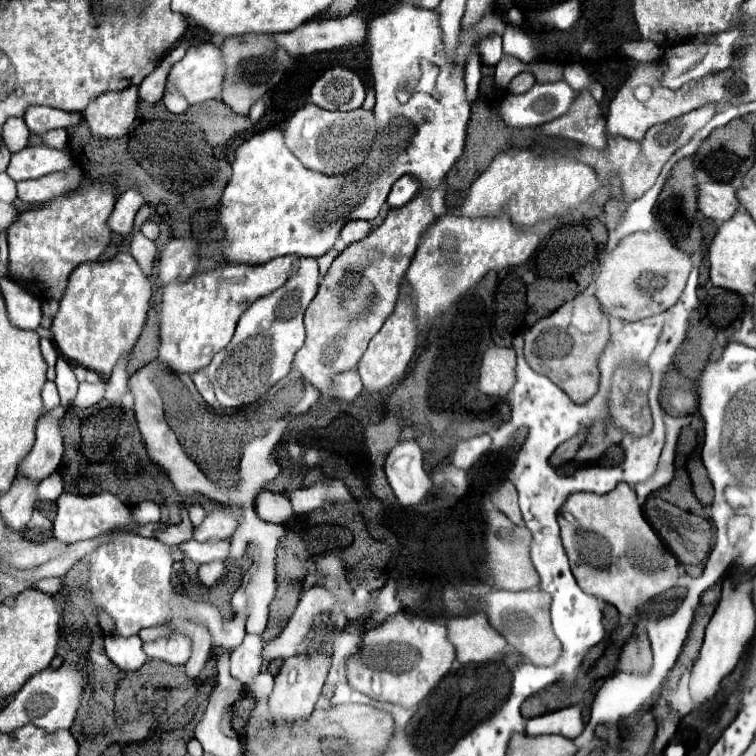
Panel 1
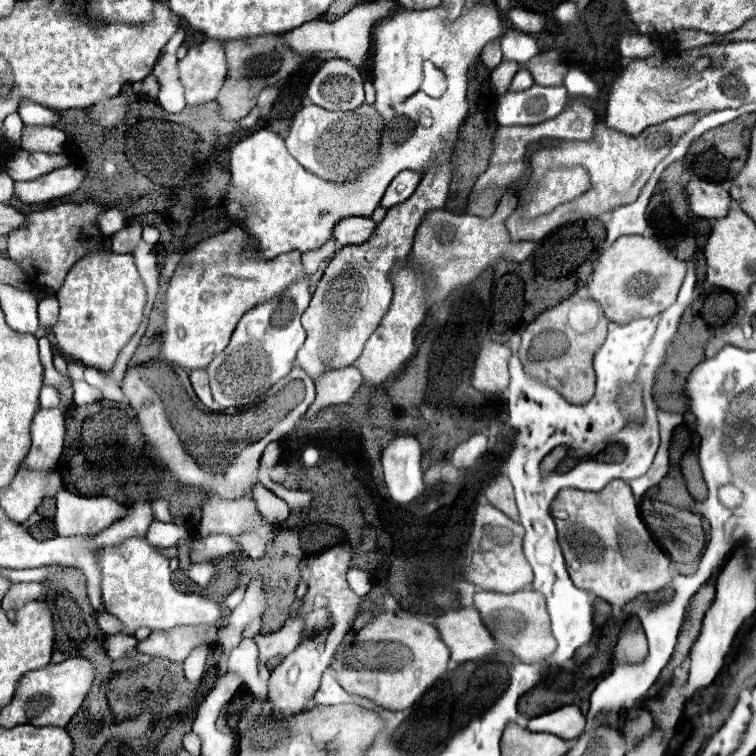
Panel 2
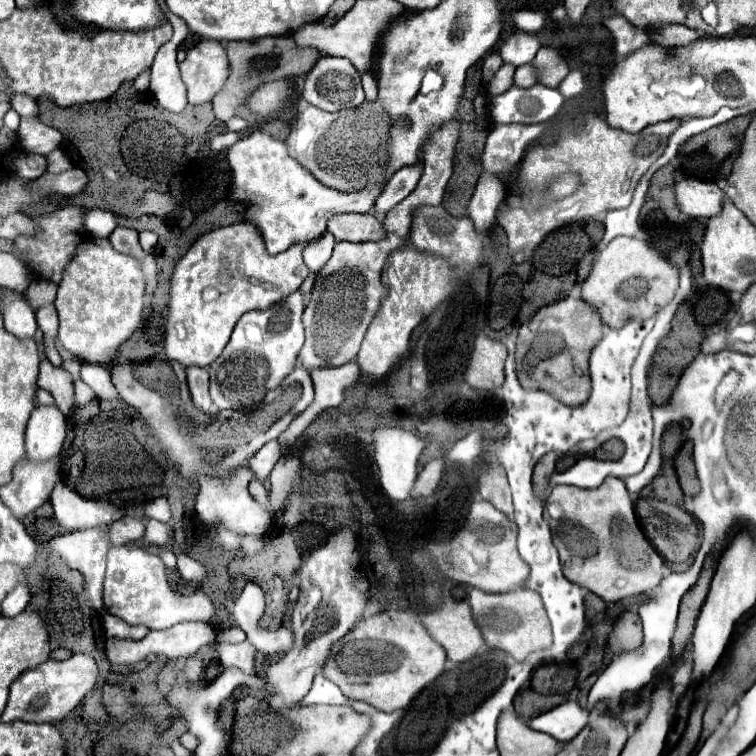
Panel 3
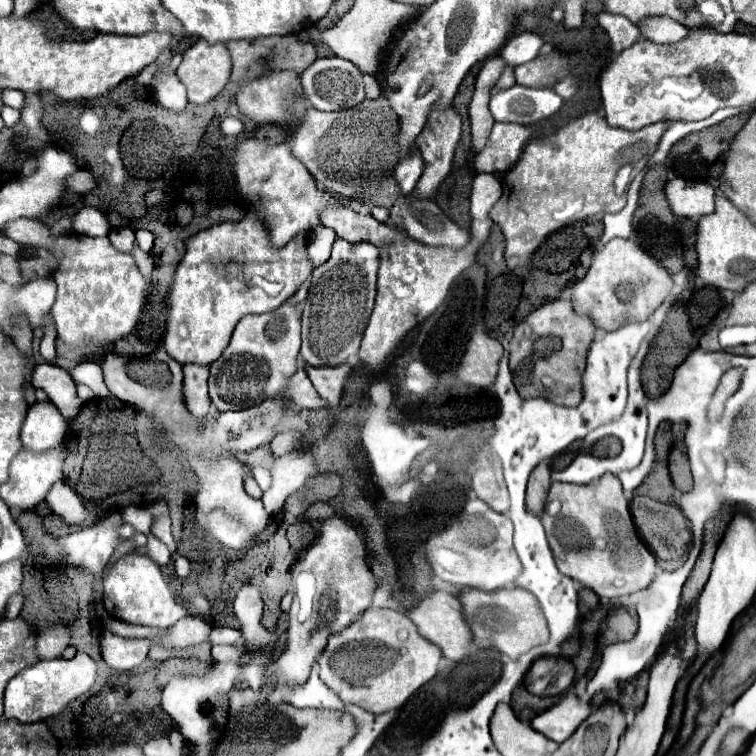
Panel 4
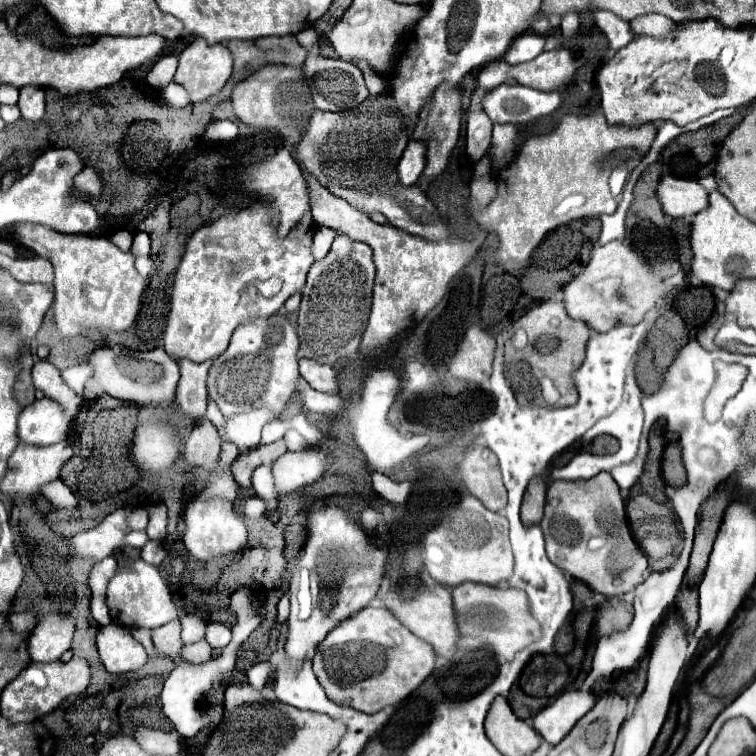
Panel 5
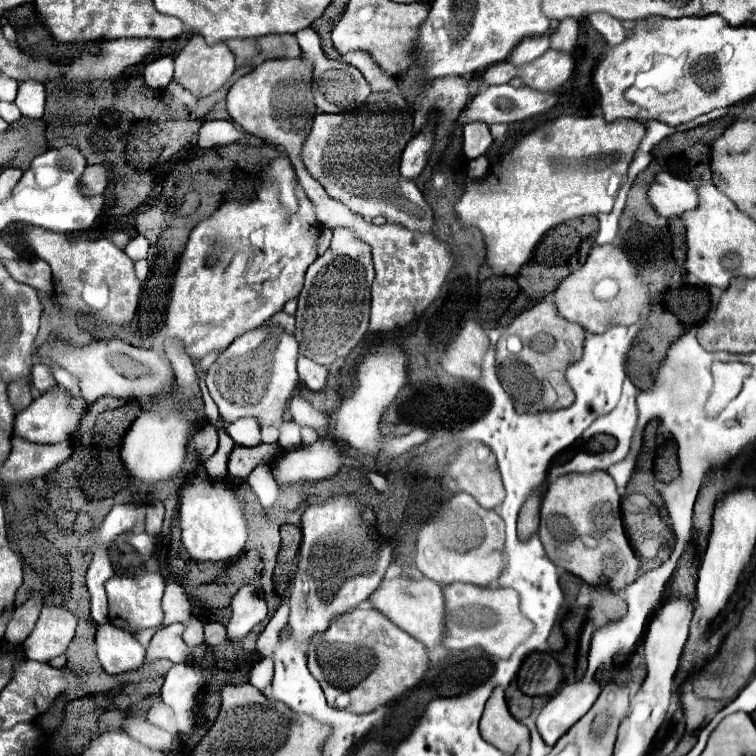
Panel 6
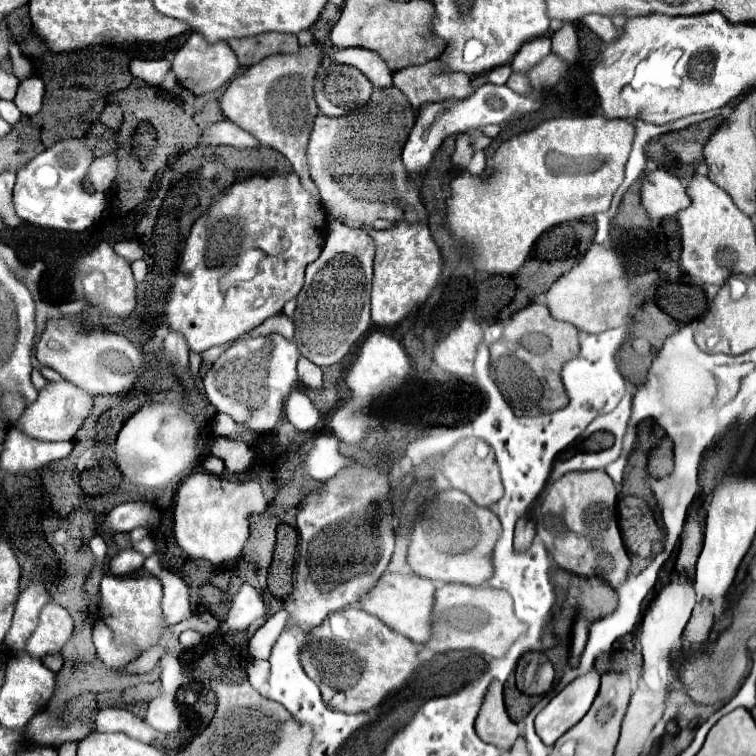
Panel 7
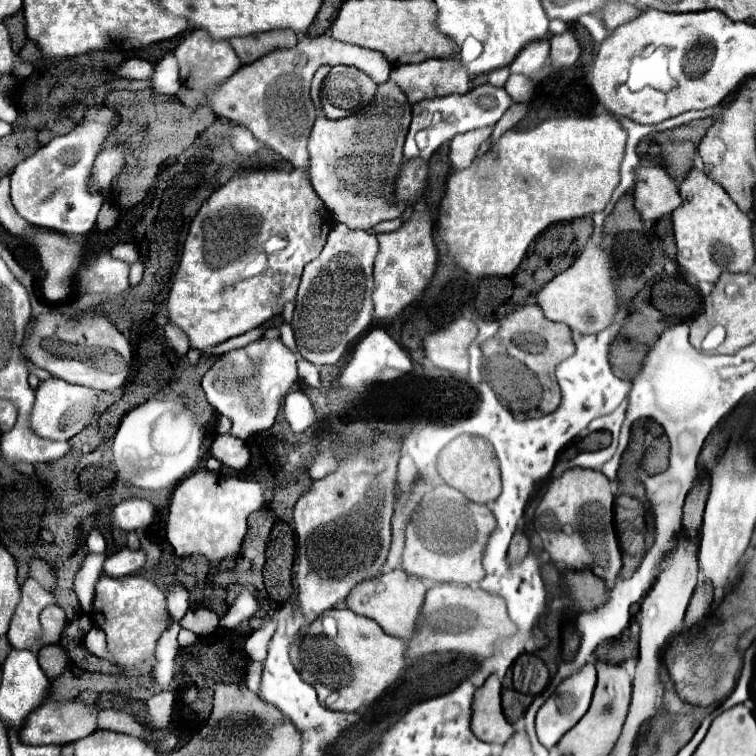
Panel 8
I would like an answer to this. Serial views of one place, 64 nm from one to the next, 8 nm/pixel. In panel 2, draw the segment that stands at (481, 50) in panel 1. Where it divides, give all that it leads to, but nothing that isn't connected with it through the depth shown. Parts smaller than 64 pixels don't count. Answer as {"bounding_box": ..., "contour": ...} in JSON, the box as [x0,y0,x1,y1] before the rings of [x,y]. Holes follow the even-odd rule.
{"bounding_box":[482,40,502,72],"contour":[[[496,40],[496,42],[492,42],[492,44],[488,44],[486,48],[484,48],[484,52],[482,52],[482,62],[484,62],[484,66],[492,72],[498,64],[500,64],[500,60],[502,60],[502,52],[500,52],[500,42]]]}

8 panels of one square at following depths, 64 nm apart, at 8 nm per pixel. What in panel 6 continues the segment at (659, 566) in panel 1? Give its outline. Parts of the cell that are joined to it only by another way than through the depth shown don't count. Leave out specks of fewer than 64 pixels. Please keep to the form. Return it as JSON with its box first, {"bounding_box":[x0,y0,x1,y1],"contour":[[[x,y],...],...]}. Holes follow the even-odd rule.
{"bounding_box":[538,470,640,592],"contour":[[[596,470],[590,474],[566,474],[560,476],[556,482],[552,482],[546,488],[544,500],[542,500],[542,522],[538,528],[538,536],[546,548],[548,558],[564,568],[566,572],[582,578],[584,582],[592,586],[608,586],[610,590],[618,592],[624,586],[628,586],[638,576],[640,560],[630,548],[630,542],[624,534],[622,516],[620,516],[620,494],[616,490],[616,484],[608,472]]]}

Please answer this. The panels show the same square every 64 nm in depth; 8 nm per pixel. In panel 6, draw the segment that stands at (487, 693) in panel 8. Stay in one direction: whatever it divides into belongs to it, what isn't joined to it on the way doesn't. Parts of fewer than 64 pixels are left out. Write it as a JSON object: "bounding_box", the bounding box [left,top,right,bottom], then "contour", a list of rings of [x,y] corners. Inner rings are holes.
{"bounding_box":[480,686,530,754],"contour":[[[498,686],[486,702],[484,714],[480,718],[480,734],[484,740],[506,754],[514,754],[516,750],[528,746],[530,732],[522,722],[512,718],[504,700],[504,690]]]}

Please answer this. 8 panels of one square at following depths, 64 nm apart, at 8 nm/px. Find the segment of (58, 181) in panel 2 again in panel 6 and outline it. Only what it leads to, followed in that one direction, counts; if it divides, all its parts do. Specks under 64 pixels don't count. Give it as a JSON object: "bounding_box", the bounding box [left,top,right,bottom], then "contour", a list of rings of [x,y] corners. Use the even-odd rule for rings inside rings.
{"bounding_box":[82,164,110,194],"contour":[[[92,164],[86,166],[82,182],[90,188],[92,194],[102,194],[110,184],[110,168],[106,164]]]}

